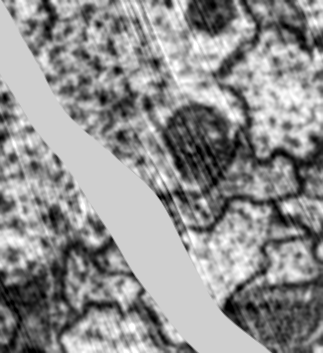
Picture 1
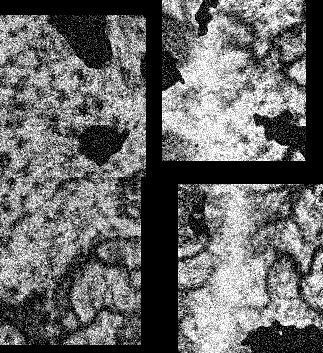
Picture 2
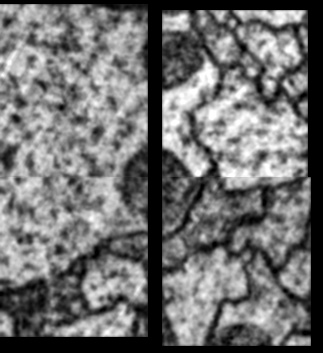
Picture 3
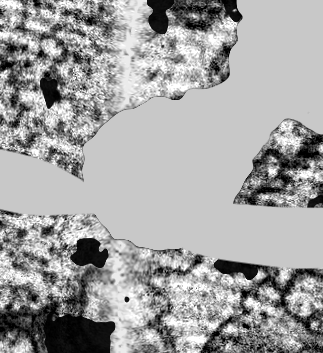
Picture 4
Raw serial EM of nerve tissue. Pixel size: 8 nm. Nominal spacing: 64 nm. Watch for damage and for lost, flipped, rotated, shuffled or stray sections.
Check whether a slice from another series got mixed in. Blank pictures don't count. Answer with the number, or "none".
none

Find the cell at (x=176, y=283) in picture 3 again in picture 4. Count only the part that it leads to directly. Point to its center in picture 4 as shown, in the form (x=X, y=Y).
(x=214, y=292)

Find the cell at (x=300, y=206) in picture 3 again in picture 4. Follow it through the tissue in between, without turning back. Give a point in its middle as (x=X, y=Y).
(x=308, y=177)

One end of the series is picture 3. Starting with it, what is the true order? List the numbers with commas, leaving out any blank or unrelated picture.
3, 2, 4, 1

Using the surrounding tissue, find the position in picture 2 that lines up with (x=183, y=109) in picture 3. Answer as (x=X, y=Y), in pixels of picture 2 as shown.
(x=184, y=97)

